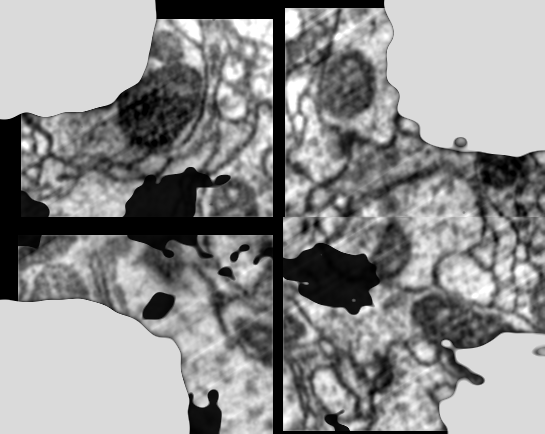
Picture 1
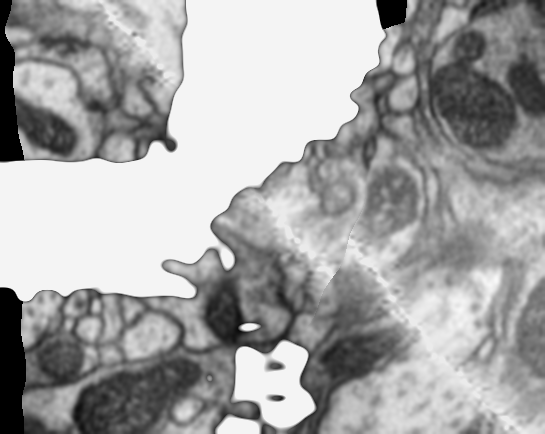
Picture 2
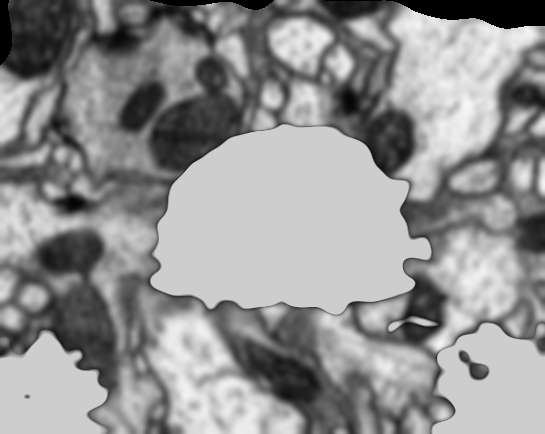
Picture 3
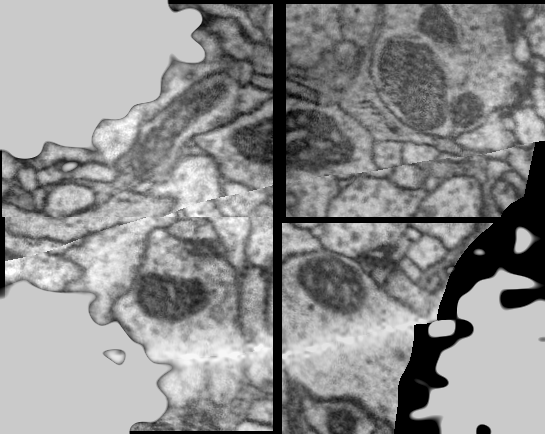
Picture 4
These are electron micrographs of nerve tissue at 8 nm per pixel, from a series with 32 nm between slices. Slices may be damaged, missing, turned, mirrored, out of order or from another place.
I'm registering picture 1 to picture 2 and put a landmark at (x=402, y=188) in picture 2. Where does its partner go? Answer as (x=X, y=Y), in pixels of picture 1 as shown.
(x=224, y=194)

